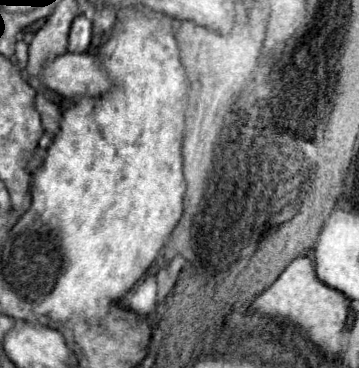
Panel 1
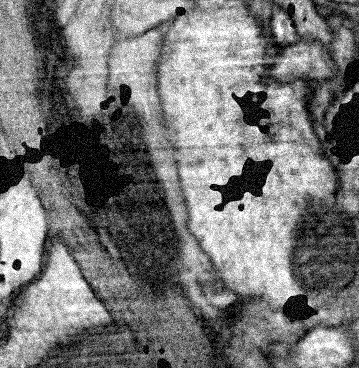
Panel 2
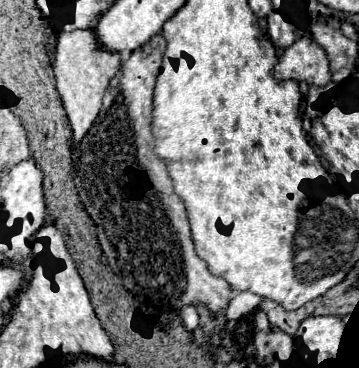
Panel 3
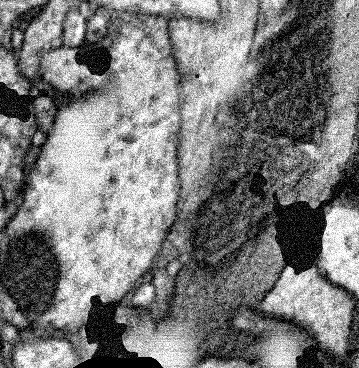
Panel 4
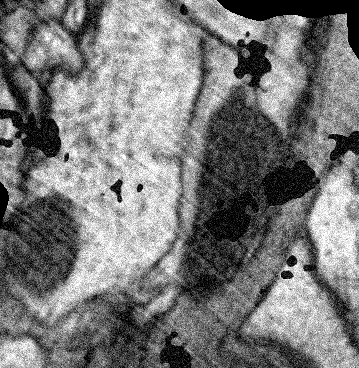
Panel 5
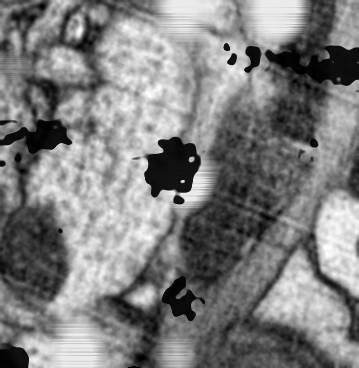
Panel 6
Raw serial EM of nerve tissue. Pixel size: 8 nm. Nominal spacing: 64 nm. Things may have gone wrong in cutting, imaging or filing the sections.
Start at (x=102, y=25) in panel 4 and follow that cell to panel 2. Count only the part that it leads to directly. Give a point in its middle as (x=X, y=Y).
(x=262, y=8)

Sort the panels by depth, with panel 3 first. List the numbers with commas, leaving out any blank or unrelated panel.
3, 5, 2, 6, 1, 4

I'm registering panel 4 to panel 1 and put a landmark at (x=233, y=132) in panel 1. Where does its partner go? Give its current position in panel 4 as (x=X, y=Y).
(x=234, y=136)

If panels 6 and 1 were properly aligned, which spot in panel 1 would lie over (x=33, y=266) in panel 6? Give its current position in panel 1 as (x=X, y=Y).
(x=35, y=263)

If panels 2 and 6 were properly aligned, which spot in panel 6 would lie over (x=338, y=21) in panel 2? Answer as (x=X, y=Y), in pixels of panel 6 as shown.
(x=20, y=21)

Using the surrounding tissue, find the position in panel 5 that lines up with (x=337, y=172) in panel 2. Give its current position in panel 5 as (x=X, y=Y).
(x=23, y=178)

